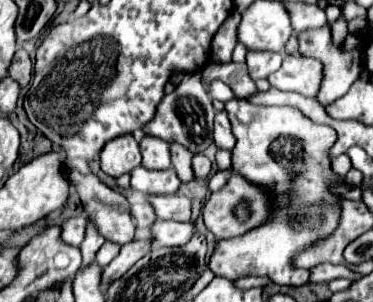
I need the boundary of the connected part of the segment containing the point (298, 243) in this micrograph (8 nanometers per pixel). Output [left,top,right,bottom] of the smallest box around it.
[209,99,343,285]

